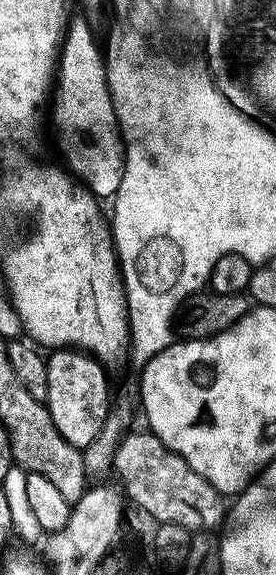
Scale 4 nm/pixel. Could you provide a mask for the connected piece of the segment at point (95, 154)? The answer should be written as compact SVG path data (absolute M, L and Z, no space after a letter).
M74 17L65 31L63 45L59 50L59 65L55 70L55 85L57 95L53 124L58 131L61 129L61 146L69 161L68 169L94 195L116 195L121 183L121 173L125 170L123 139L117 124L113 97L109 94L103 46L102 43L97 43L85 18Z

